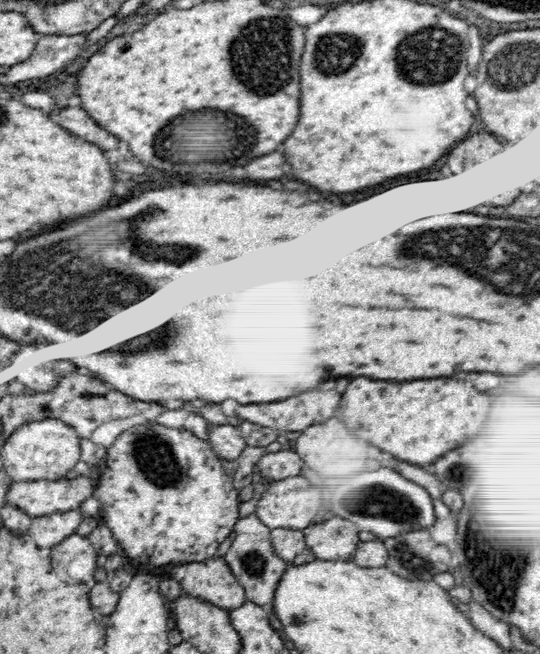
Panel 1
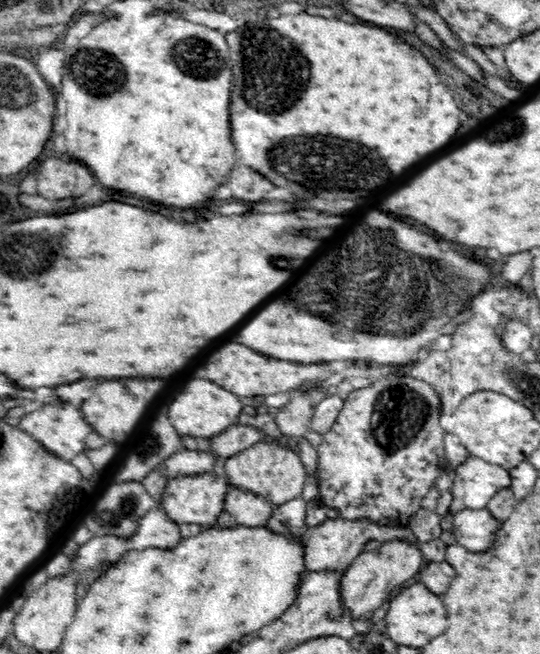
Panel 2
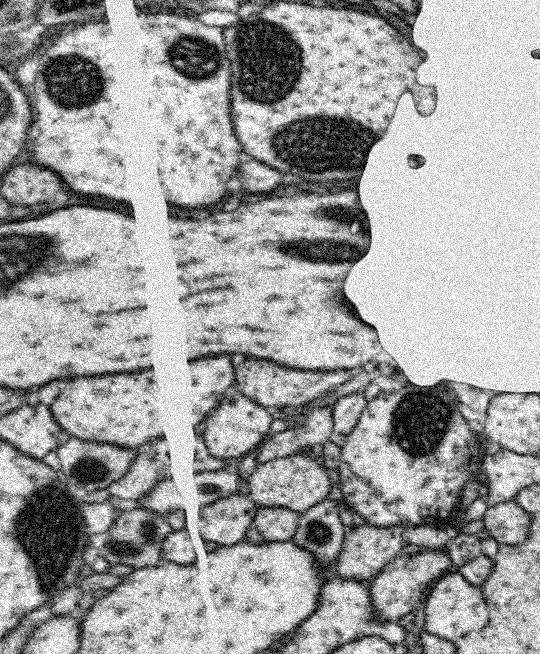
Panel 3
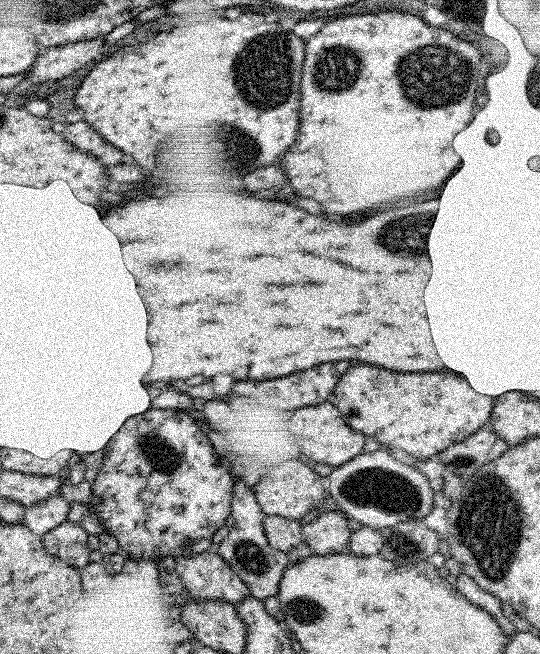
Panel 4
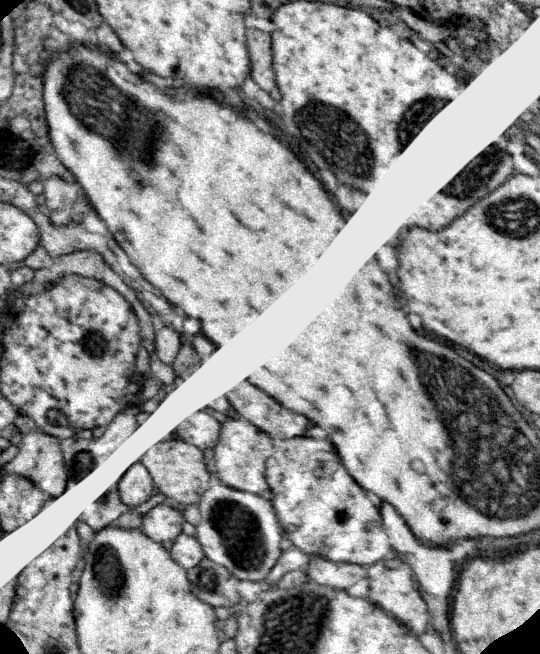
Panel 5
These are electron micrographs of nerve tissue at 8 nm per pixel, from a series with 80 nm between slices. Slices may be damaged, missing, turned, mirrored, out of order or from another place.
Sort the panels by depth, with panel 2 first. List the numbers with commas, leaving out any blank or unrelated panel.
2, 3, 1, 4, 5

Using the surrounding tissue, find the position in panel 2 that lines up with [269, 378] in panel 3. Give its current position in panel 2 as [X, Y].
[237, 365]

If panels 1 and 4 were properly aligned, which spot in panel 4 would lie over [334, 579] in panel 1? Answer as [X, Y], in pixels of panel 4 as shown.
[330, 570]

